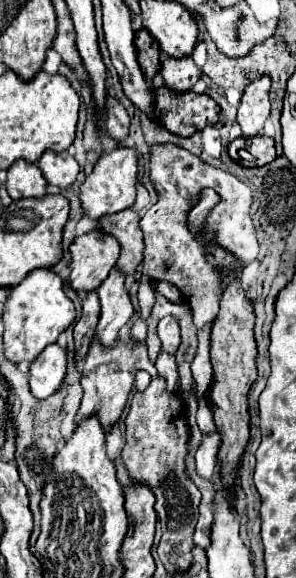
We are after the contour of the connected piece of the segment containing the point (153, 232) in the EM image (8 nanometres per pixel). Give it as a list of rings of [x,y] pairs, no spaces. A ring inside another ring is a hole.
[[[153,145],[151,147],[151,183],[159,195],[159,201],[143,215],[141,231],[145,241],[145,259],[143,275],[149,275],[155,281],[169,281],[181,293],[185,303],[193,311],[195,325],[201,329],[205,323],[213,321],[219,313],[219,297],[223,293],[223,275],[219,269],[207,261],[209,243],[217,243],[225,251],[231,251],[239,261],[235,275],[253,263],[259,255],[259,243],[255,237],[255,225],[249,215],[253,203],[253,191],[247,183],[235,175],[215,169],[201,161],[197,155],[177,147],[177,145]],[[205,187],[211,187],[219,193],[219,203],[209,211],[207,221],[203,223],[203,233],[191,233],[187,227],[187,215],[191,207],[199,201],[199,195]]]

